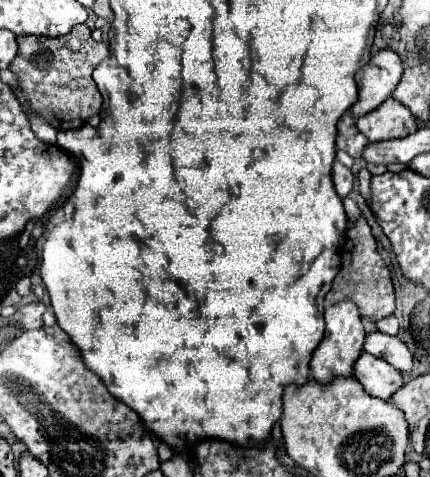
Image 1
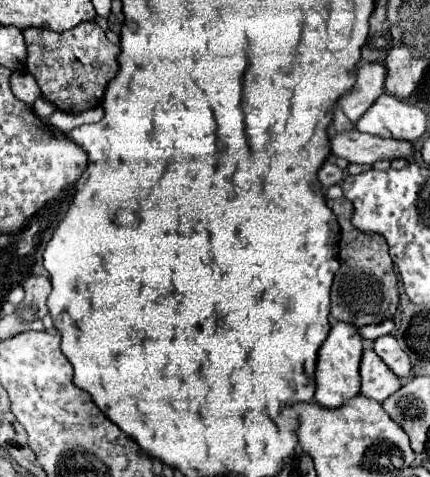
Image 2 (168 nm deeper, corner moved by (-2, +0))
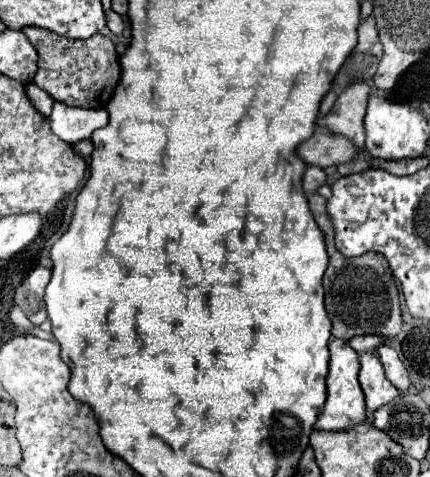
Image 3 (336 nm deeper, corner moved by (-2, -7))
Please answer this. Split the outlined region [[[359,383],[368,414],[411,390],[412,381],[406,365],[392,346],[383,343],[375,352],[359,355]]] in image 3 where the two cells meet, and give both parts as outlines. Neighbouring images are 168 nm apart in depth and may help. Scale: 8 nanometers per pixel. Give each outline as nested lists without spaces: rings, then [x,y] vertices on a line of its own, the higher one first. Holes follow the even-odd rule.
[[[383,343],[378,347],[375,353],[384,367],[388,380],[398,388],[398,391],[400,391],[400,393],[405,393],[411,390],[411,377],[407,371],[406,365],[403,364],[401,358],[398,357],[396,350],[394,350],[392,346]]]
[[[375,352],[359,355],[359,383],[365,396],[368,414],[372,414],[381,406],[400,395],[398,388],[388,380],[384,367]]]

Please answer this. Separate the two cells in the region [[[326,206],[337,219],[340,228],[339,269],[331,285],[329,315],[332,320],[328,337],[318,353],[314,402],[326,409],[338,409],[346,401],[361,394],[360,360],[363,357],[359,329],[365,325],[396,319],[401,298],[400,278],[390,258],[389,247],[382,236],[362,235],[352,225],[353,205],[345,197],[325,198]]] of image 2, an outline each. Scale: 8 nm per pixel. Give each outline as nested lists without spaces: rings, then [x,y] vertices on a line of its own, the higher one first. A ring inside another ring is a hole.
[[[345,197],[325,198],[326,206],[337,219],[340,228],[339,269],[331,285],[329,315],[332,321],[342,321],[361,329],[365,325],[396,319],[401,298],[400,278],[390,258],[389,247],[382,236],[362,235],[352,225],[353,205]]]
[[[332,321],[328,337],[318,353],[315,379],[317,389],[314,402],[326,409],[338,409],[346,401],[361,394],[360,360],[363,357],[362,337],[359,329],[342,321]]]

